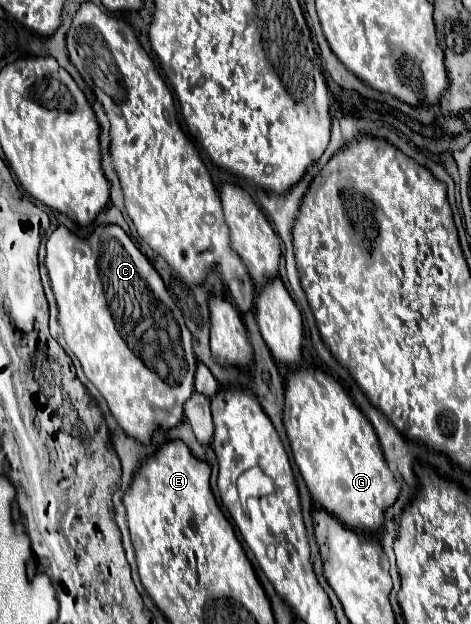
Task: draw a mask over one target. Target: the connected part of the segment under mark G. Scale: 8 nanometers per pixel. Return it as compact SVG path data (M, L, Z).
M318 369L294 371L286 385L284 425L312 499L350 529L378 531L384 511L400 495L400 483L386 465L374 427L344 387Z

